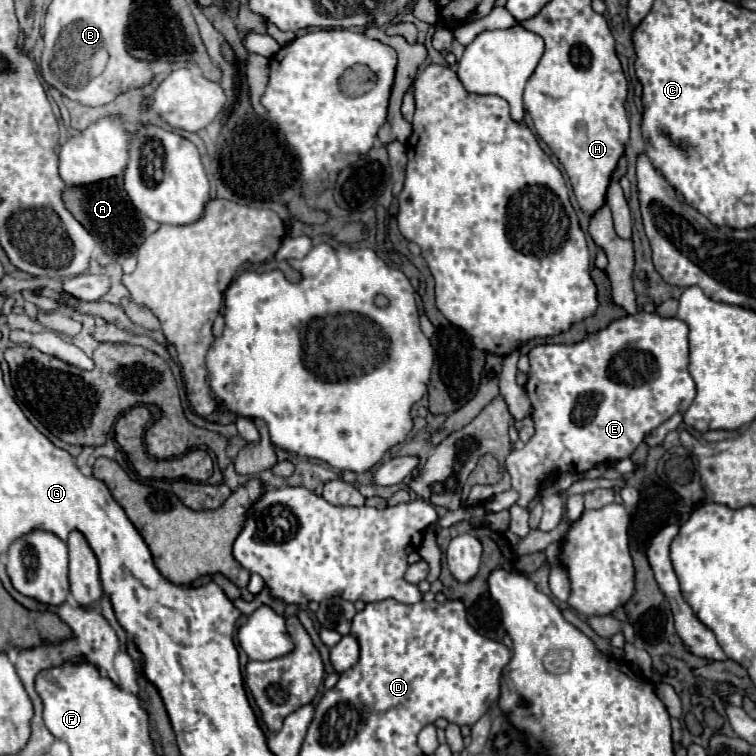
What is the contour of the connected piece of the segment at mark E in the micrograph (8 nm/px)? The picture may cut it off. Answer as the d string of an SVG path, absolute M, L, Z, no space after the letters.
M636 313L636 315L626 315L618 321L612 321L606 329L600 329L596 333L590 333L586 335L586 339L582 339L580 343L574 343L574 345L536 345L530 353L530 373L528 373L528 381L526 381L526 393L530 397L530 403L532 403L532 421L534 421L534 427L536 427L536 433L534 437L524 445L522 451L518 449L512 449L508 459L506 459L506 469L512 477L512 487L520 491L520 499L518 499L518 505L526 507L526 503L538 493L540 485L544 483L544 479L556 475L556 473L584 473L588 471L592 465L600 465L600 463L610 463L610 461L620 461L620 459L626 459L630 457L630 453L646 439L646 435L656 429L658 425L662 425L664 421L668 421L674 413L684 413L694 395L696 395L696 387L694 387L694 381L690 377L690 371L688 371L688 325L676 317L660 317L656 313Z

